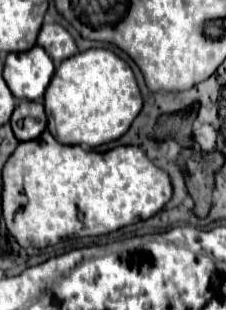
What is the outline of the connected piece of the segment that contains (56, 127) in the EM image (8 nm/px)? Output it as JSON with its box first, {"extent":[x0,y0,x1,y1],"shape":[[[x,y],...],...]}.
{"extent":[44,48,142,146],"shape":[[[90,48],[86,52],[78,52],[72,58],[66,58],[60,68],[56,68],[48,90],[44,92],[44,110],[48,118],[48,132],[62,144],[86,144],[86,146],[100,146],[112,140],[118,140],[138,116],[142,108],[140,90],[130,66],[118,58],[112,50],[104,48]]]}

